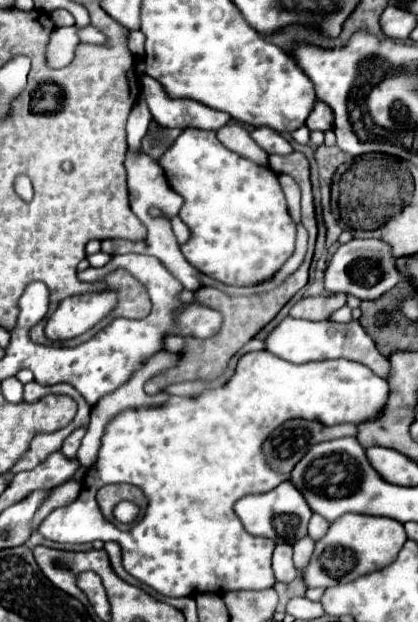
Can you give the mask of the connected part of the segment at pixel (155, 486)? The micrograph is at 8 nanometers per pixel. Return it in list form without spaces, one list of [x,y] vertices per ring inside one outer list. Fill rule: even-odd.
[[[269,351],[247,353],[239,359],[235,373],[225,385],[205,389],[199,397],[171,395],[159,407],[139,407],[117,413],[107,423],[101,437],[99,471],[95,461],[83,477],[83,491],[79,497],[71,505],[59,507],[47,515],[39,525],[39,533],[57,543],[91,543],[95,539],[117,541],[123,551],[125,571],[167,597],[273,587],[275,577],[271,571],[271,553],[275,543],[271,539],[249,535],[233,511],[239,497],[271,491],[283,481],[279,473],[267,467],[261,453],[263,441],[273,429],[295,417],[315,419],[323,425],[367,421],[381,411],[387,393],[387,381],[355,361],[335,359],[295,365]],[[107,483],[131,483],[149,499],[145,517],[131,531],[117,531],[115,525],[101,515],[95,495]]]

